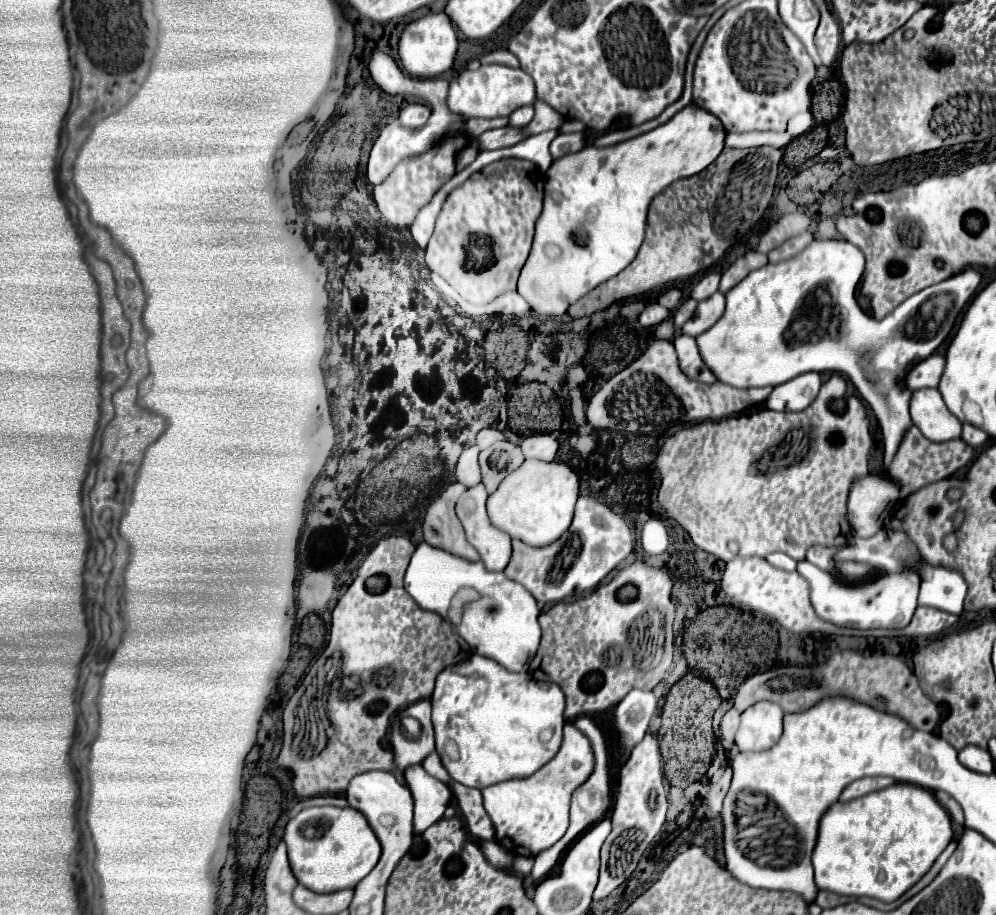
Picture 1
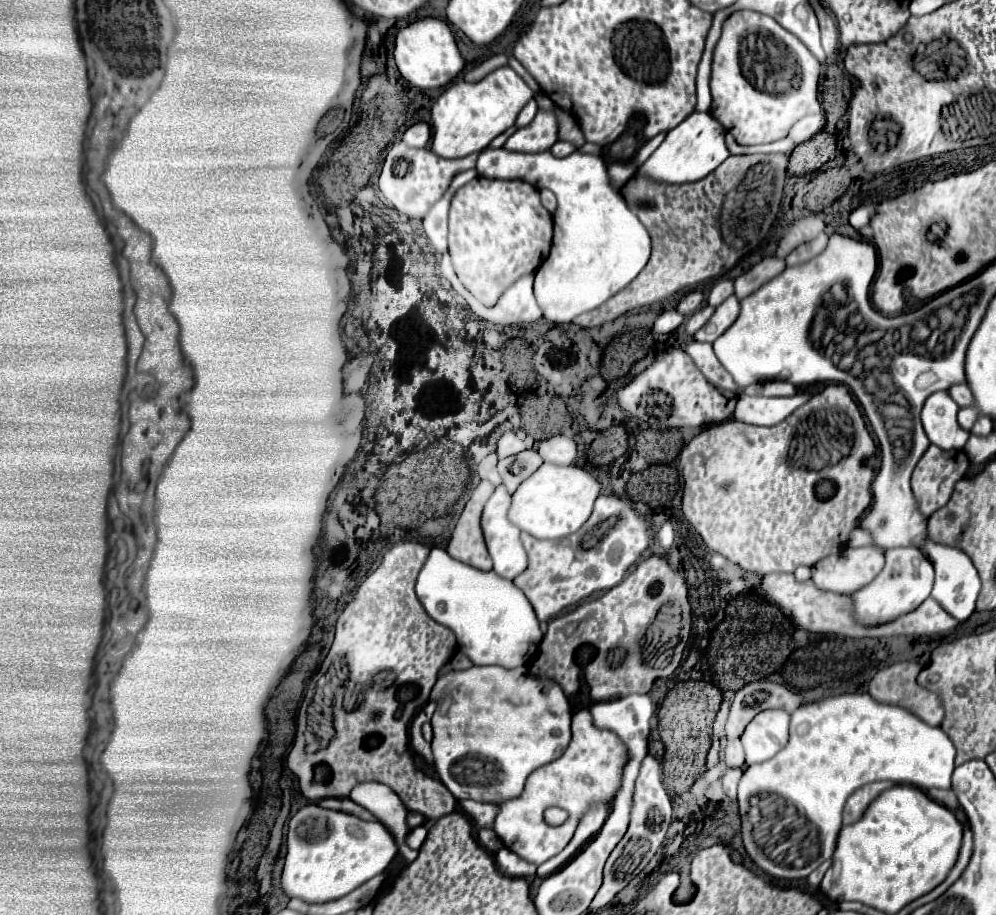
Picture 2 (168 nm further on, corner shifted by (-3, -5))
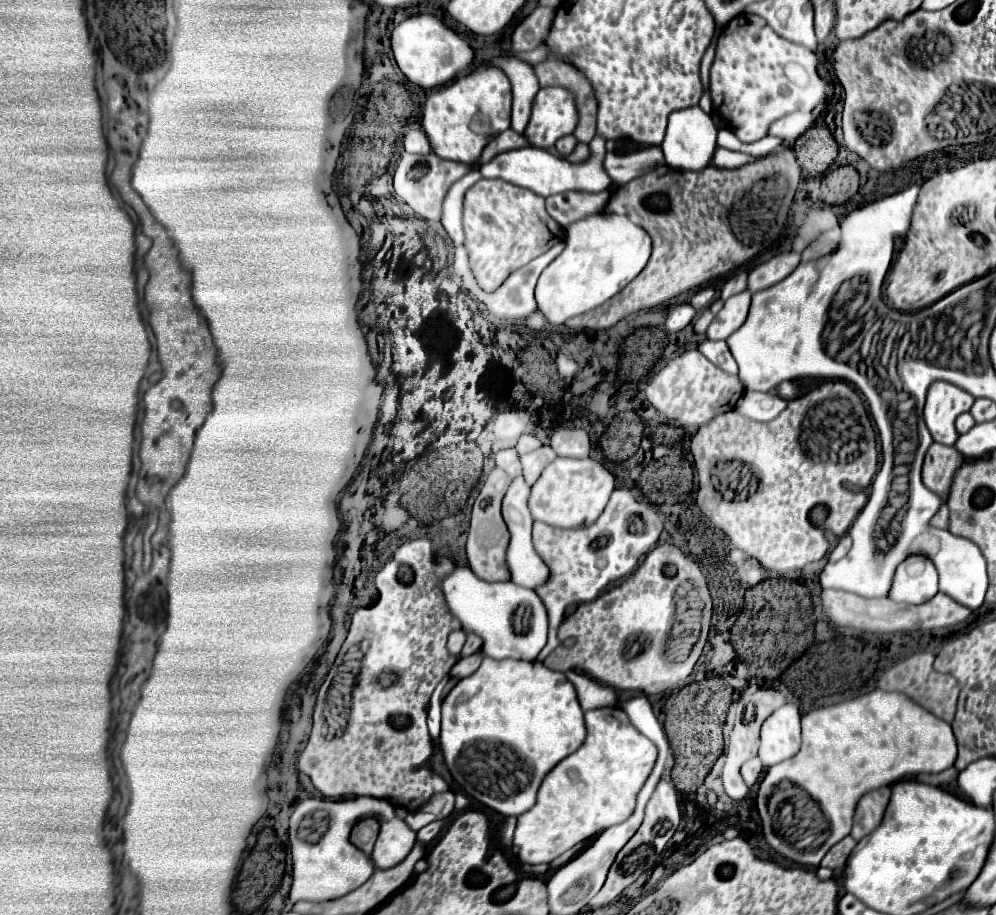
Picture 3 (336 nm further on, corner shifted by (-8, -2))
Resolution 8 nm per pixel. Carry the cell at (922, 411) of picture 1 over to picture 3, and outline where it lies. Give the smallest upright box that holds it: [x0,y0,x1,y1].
[923,380,975,446]

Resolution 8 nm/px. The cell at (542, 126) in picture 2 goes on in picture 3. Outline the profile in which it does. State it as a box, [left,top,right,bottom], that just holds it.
[525,86,579,148]

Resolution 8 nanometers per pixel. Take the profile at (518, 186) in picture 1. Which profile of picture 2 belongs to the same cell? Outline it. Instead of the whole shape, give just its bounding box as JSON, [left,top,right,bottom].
[448,177,552,307]

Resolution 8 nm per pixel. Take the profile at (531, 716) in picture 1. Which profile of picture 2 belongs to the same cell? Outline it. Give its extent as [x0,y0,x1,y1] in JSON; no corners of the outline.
[430,665,572,803]

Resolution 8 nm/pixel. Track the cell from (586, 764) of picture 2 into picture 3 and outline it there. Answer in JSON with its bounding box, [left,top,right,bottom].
[513,706,655,864]

